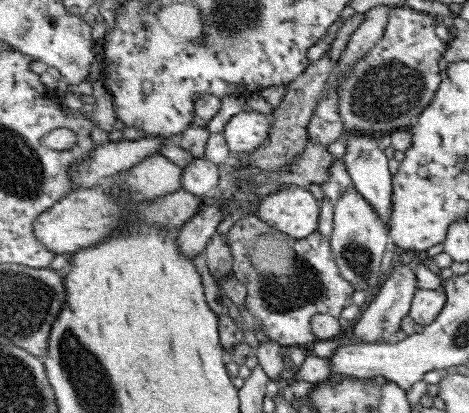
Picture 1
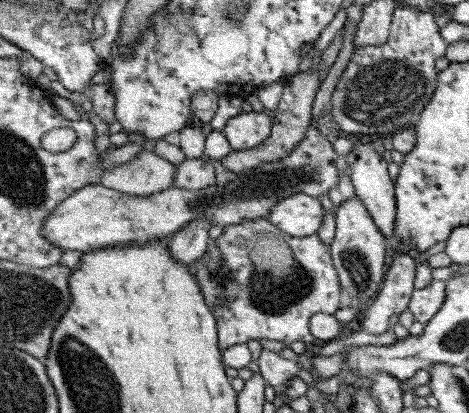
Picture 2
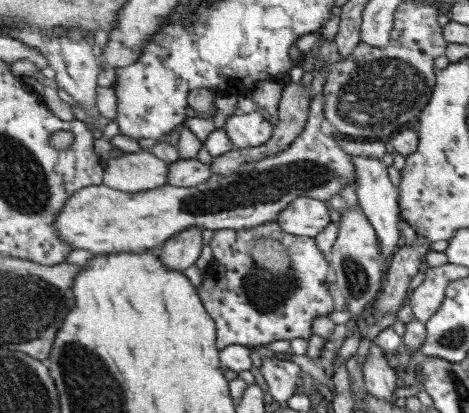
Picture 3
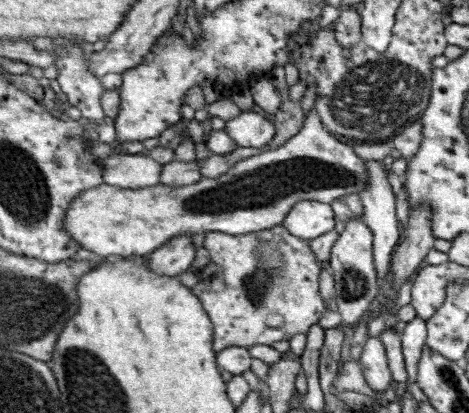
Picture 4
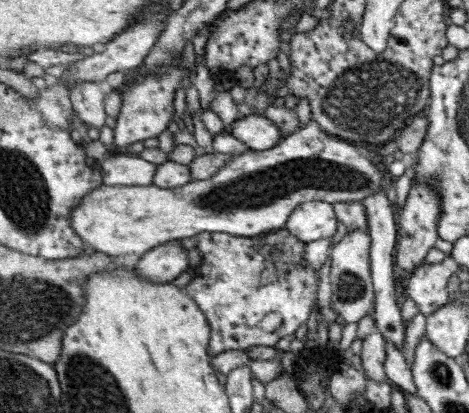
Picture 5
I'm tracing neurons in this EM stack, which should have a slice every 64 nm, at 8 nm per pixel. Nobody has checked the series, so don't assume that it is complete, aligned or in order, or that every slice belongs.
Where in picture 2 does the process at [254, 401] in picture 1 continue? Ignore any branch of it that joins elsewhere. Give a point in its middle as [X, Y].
[251, 401]

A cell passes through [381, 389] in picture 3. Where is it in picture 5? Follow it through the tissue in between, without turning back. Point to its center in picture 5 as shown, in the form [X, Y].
[374, 347]

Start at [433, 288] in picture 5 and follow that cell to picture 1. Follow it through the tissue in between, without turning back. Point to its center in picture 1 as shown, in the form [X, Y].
[428, 305]

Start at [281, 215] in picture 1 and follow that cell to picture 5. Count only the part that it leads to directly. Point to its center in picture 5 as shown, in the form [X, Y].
[313, 222]

